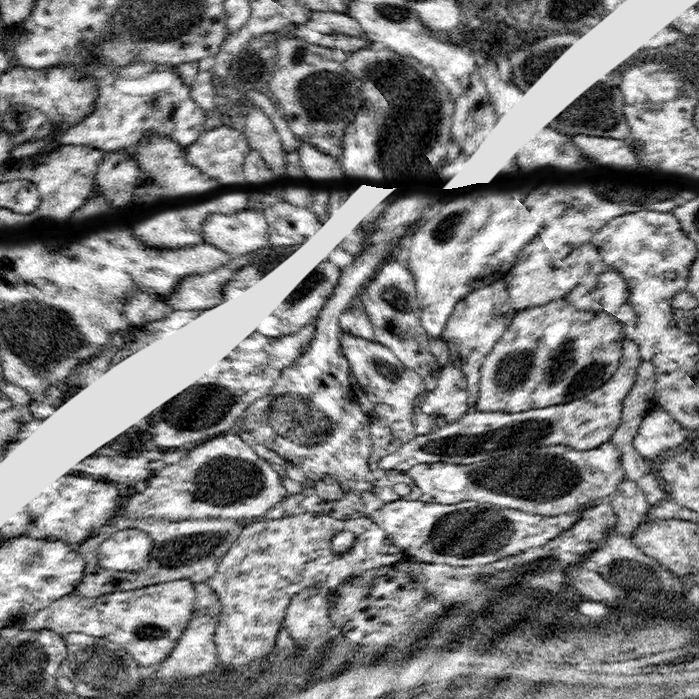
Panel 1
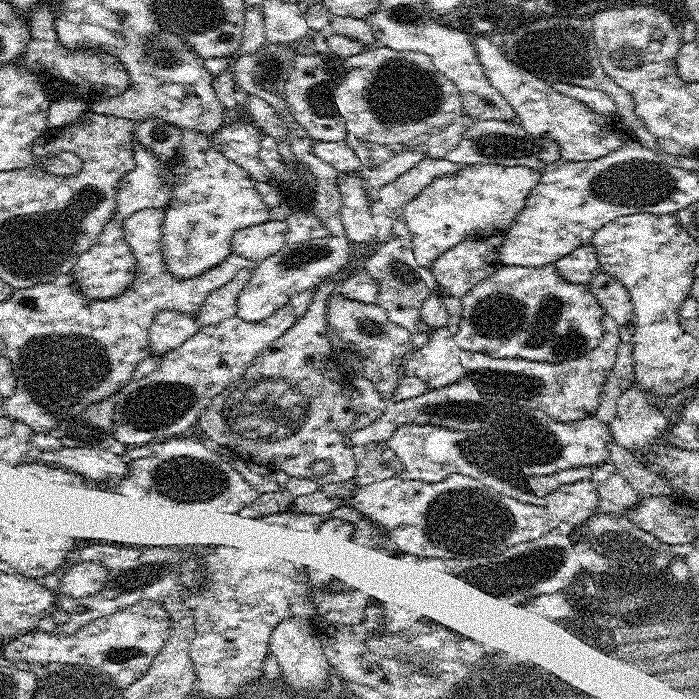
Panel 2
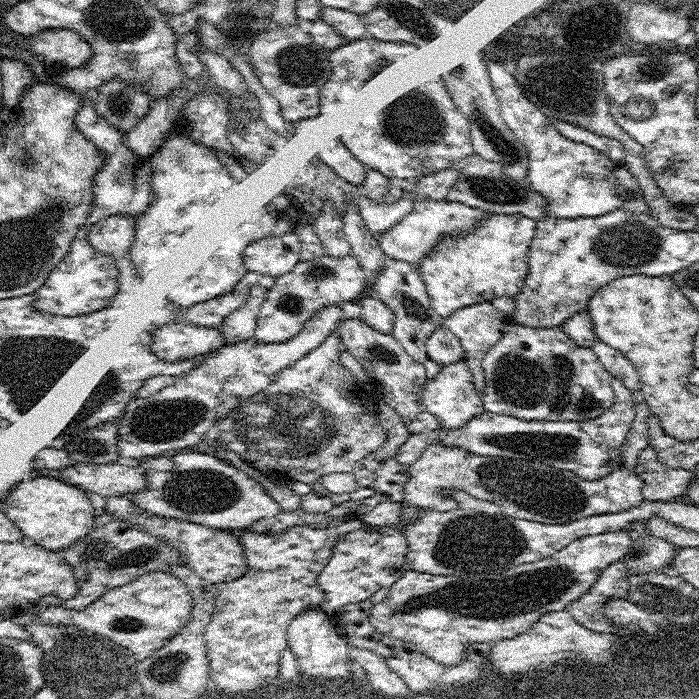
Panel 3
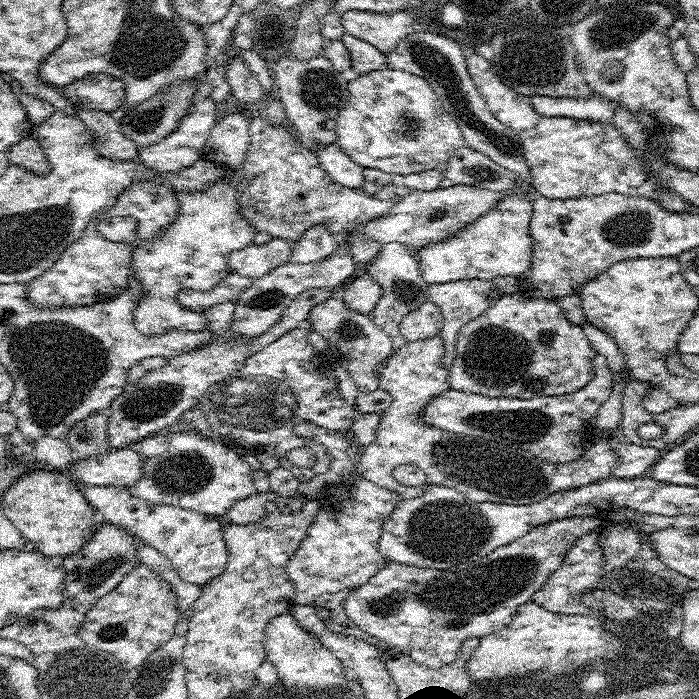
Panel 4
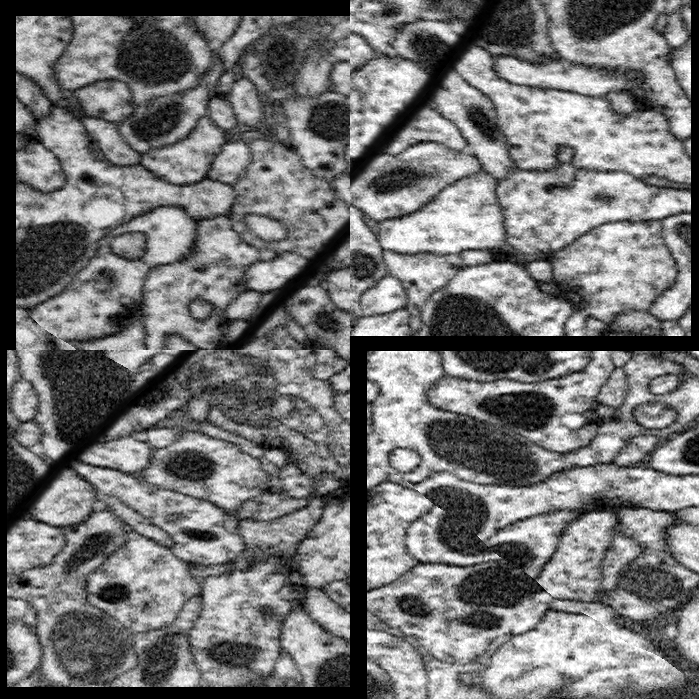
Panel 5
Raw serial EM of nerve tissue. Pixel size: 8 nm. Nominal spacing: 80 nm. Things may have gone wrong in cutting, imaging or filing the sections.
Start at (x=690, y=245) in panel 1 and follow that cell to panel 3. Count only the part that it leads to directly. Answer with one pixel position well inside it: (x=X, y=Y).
(x=649, y=321)

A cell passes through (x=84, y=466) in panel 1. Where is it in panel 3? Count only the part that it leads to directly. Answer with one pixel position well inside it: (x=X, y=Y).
(x=112, y=480)

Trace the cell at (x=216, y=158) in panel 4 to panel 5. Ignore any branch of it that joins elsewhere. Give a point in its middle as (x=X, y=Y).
(x=229, y=166)

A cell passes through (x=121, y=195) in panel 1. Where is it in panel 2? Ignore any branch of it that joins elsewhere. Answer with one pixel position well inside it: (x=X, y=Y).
(x=164, y=140)

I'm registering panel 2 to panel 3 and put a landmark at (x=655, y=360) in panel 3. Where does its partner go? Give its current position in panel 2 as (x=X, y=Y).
(x=652, y=293)

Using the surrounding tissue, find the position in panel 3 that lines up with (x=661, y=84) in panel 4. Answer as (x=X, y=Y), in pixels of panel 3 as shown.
(x=686, y=122)

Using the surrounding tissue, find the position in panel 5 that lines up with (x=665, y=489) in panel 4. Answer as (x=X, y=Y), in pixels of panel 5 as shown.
(x=669, y=478)

